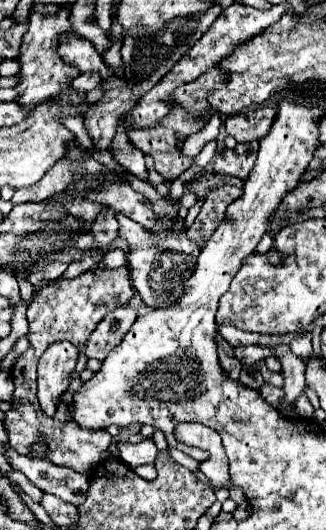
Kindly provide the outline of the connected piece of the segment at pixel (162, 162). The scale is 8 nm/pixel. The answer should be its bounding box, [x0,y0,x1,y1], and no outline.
[129,103,209,181]

